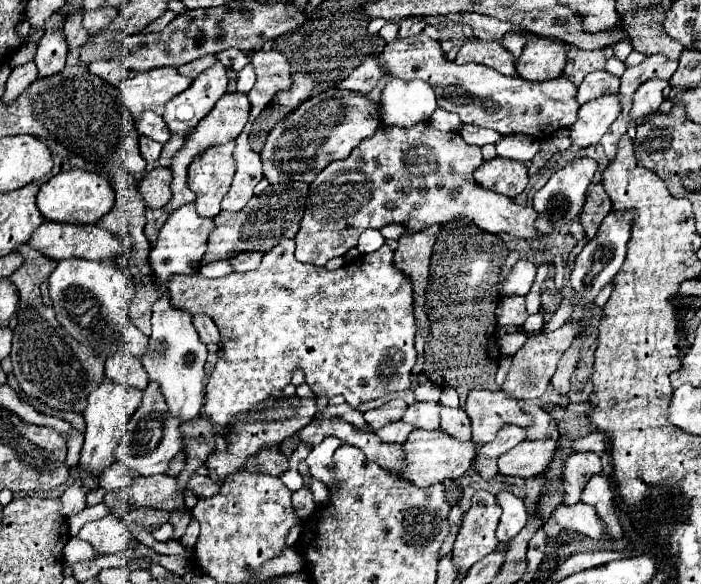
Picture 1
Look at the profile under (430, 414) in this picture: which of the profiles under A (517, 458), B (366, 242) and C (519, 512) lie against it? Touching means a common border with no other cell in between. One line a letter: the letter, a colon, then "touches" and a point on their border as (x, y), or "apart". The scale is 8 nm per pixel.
A: apart
B: apart
C: apart

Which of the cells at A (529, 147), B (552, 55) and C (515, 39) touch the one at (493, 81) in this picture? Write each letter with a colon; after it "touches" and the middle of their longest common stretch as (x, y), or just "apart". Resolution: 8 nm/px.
A: touches (522, 134)
B: touches (537, 80)
C: apart

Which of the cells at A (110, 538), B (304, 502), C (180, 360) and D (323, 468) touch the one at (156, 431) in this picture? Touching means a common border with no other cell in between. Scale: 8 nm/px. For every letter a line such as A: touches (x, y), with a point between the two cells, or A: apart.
A: apart
B: apart
C: touches (166, 402)
D: apart

